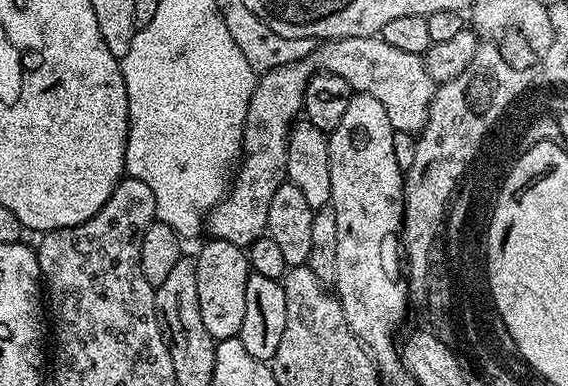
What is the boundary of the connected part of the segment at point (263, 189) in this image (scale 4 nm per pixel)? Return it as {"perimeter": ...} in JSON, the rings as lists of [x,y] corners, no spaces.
{"perimeter":[[[382,35],[328,40],[320,43],[310,56],[262,73],[255,81],[245,118],[243,151],[237,175],[224,200],[207,213],[205,232],[210,239],[224,240],[246,250],[257,237],[266,233],[269,202],[273,202],[277,186],[287,179],[287,139],[302,113],[305,86],[316,72],[338,74],[356,93],[367,92],[377,98],[377,102],[385,106],[385,114],[389,114],[389,122],[396,132],[418,134],[427,125],[436,82],[429,78],[423,56],[389,46]]]}

